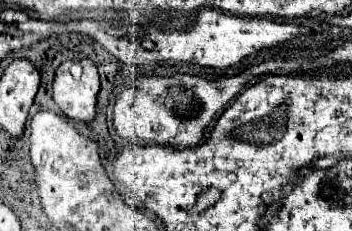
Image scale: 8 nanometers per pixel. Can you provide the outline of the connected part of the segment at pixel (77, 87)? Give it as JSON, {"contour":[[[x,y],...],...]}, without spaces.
{"contour":[[[81,59],[79,63],[83,67],[81,79],[73,79],[69,71],[73,61],[65,61],[59,65],[53,81],[53,99],[67,117],[77,121],[91,121],[95,117],[99,75],[91,59]]]}

